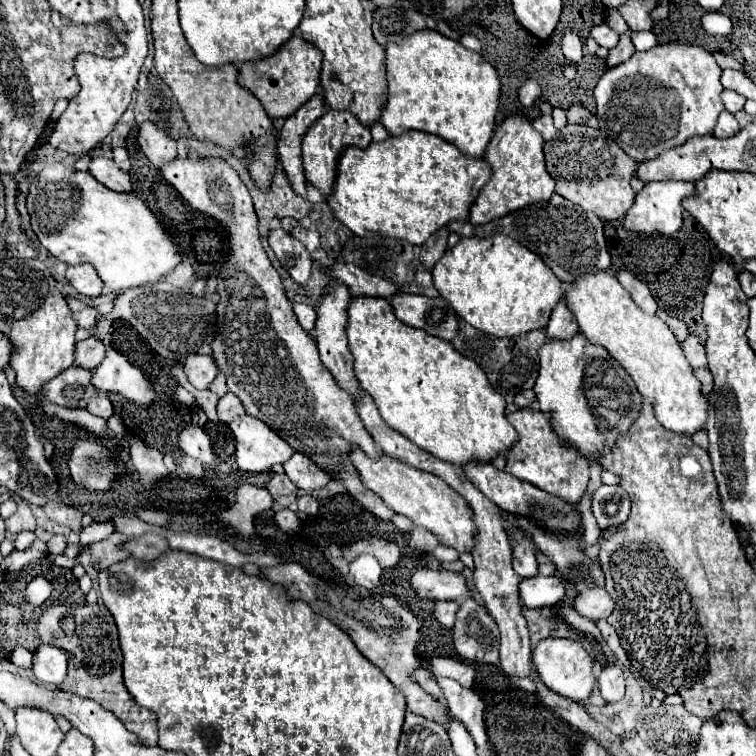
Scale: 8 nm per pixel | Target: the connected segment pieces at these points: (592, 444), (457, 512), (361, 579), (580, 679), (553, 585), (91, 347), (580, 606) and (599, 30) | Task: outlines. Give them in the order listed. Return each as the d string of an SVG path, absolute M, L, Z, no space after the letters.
M582 333L572 339L548 339L540 349L540 375L534 385L540 409L552 413L558 437L574 445L584 457L596 459L596 451L614 445L614 439L628 431L642 397L624 367L602 347L590 343Z
M352 449L350 453L352 463L356 465L362 483L372 489L380 499L400 515L406 515L414 525L428 529L438 537L438 541L446 547L456 549L458 553L466 553L474 549L474 535L476 525L472 519L472 509L464 501L462 495L458 495L452 487L448 487L440 477L432 473L422 473L420 469L412 469L394 457L388 457L382 453L378 459L370 459L360 449Z
M360 555L356 561L350 563L350 575L354 577L356 585L374 589L380 583L382 569L372 555Z
M548 637L544 641L540 641L536 647L534 647L534 653L532 653L532 661L534 661L534 667L540 675L540 679L544 681L544 685L552 691L556 691L558 695L564 695L572 701L584 701L590 697L592 689L594 689L594 659L590 657L590 653L578 643L578 641L572 641L572 639L556 639L556 637Z
M536 575L520 583L522 605L532 607L532 609L554 607L564 599L564 595L566 595L564 583L556 575L550 575L550 577Z
M88 337L86 341L80 341L80 343L76 345L74 365L92 371L92 369L96 369L96 365L100 365L100 361L104 359L104 353L106 353L104 343L96 341L94 337Z
M594 587L594 589L588 589L576 597L574 609L582 617L596 621L596 619L606 619L612 613L614 601L604 587Z
M606 23L594 25L592 27L592 37L600 47L606 47L606 49L612 49L612 47L618 45L618 33L612 31Z

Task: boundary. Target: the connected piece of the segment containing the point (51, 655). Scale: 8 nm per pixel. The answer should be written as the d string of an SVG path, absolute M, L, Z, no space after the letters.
M40 645L34 651L34 659L32 659L32 673L36 683L54 683L58 685L60 681L64 681L64 673L66 673L66 653L54 645Z

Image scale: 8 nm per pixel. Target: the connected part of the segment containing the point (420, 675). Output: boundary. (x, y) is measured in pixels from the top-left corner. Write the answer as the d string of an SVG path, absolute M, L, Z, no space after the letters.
M422 667L414 669L414 671L412 671L412 679L414 679L426 693L430 693L432 697L442 697L442 691L440 691L438 683L434 681L434 677L430 675L428 669L422 669Z

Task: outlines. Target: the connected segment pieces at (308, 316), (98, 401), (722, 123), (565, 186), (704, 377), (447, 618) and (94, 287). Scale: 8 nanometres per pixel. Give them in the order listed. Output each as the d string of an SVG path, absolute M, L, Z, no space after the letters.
M294 303L294 313L298 317L298 323L302 325L302 329L306 333L310 333L314 329L314 321L316 321L316 311L314 307L310 305L304 305L304 303Z
M98 393L96 397L92 397L92 399L88 401L86 409L88 409L92 415L104 417L104 419L112 417L112 403L110 403L108 395L102 395L102 393Z
M722 111L718 115L716 127L714 127L714 135L716 137L732 137L738 133L738 121L734 119L734 115L730 115L728 111Z
M566 125L552 141L546 141L544 157L546 171L556 181L556 193L580 205L584 211L592 211L606 221L616 221L632 207L634 191L630 179L636 173L638 163L600 129L588 125Z
M708 367L694 369L694 373L696 373L696 377L698 377L700 383L702 383L702 393L704 393L704 395L710 395L710 391L712 391L712 373L710 373L710 369L708 369Z
M438 601L436 607L434 607L434 617L436 617L436 621L438 621L442 627L452 629L452 627L454 627L456 609L458 609L458 603L456 603L456 601Z
M70 265L66 271L68 283L84 297L98 297L102 293L104 283L96 277L96 271L90 265Z

